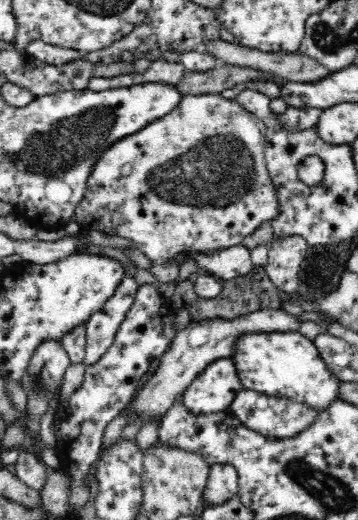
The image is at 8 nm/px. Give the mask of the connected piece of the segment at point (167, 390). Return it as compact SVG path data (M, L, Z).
M266 308L240 317L232 317L232 319L216 317L201 319L197 322L190 321L183 330L177 333L171 345L162 354L155 373L145 387L137 393L136 400L133 402L135 410L130 413L130 417L142 415L143 422L146 420L158 421L172 407L176 397L183 395L194 378L202 373L210 363L214 363L214 360L217 359L231 358L235 354L236 343L246 334L298 332L301 324L296 318L280 308Z

